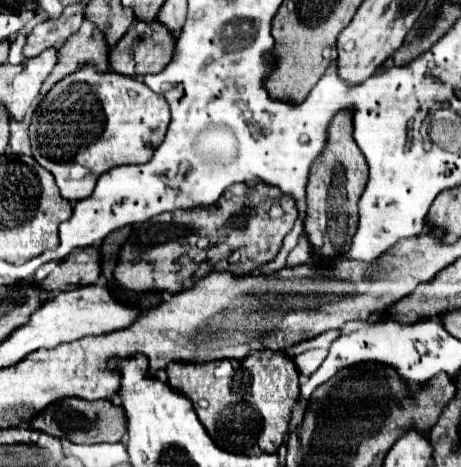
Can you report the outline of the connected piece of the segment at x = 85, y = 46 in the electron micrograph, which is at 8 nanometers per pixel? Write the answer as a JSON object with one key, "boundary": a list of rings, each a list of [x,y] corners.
{"boundary":[[[83,23],[75,35],[63,43],[63,47],[57,53],[57,65],[45,79],[41,87],[41,97],[47,95],[47,91],[59,83],[65,75],[71,75],[73,71],[81,69],[83,65],[95,67],[99,73],[109,71],[109,59],[107,59],[109,47],[105,47],[105,39],[101,39],[101,31],[93,29],[91,23]]]}

